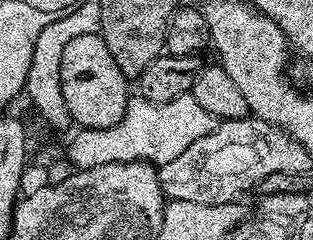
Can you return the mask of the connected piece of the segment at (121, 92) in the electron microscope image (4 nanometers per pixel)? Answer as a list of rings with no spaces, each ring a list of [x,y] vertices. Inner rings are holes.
[[[101,33],[77,36],[65,45],[60,57],[60,80],[64,104],[68,104],[70,120],[75,127],[84,130],[112,128],[124,116],[128,80],[124,72],[120,72],[116,60],[112,60],[112,52],[108,52],[108,44],[104,44]]]

